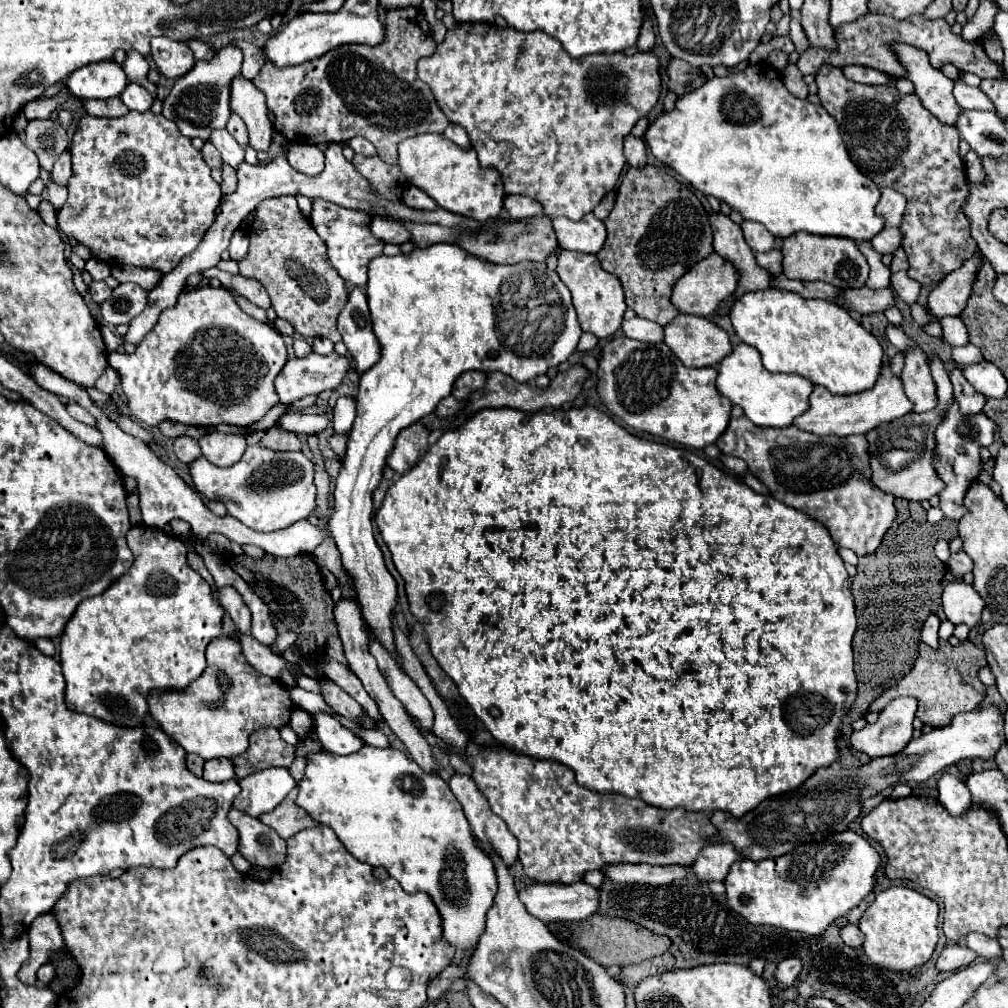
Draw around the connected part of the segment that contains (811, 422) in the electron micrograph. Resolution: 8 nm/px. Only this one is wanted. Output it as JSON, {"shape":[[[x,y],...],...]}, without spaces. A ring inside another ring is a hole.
{"shape":[[[879,375],[877,383],[871,389],[855,393],[855,397],[835,397],[825,387],[816,385],[809,397],[809,404],[809,411],[803,413],[799,421],[795,421],[795,427],[815,435],[839,435],[839,437],[869,433],[877,425],[891,423],[913,411],[911,401],[903,391],[901,377],[895,377],[895,375],[891,377]]]}

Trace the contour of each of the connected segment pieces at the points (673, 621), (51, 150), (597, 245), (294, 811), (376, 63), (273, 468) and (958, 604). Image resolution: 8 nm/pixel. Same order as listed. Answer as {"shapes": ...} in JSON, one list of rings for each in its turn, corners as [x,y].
{"shapes":[[[[581,407],[569,411],[557,409],[551,413],[539,411],[533,415],[525,415],[523,411],[517,409],[483,409],[471,419],[467,419],[467,423],[461,425],[459,429],[443,433],[439,441],[431,445],[429,451],[421,457],[421,461],[387,489],[387,495],[379,511],[375,513],[375,523],[383,535],[383,541],[393,553],[393,563],[405,581],[411,613],[423,625],[429,637],[429,647],[433,657],[439,661],[441,669],[455,681],[459,693],[465,697],[465,701],[479,717],[479,721],[485,725],[485,729],[495,737],[495,741],[507,745],[507,749],[527,753],[529,757],[559,761],[571,767],[575,771],[577,783],[585,785],[591,791],[603,791],[603,793],[615,791],[627,797],[639,797],[645,803],[651,803],[661,809],[673,809],[673,807],[683,807],[687,811],[721,809],[721,811],[731,811],[733,817],[743,817],[743,813],[755,809],[763,799],[799,787],[815,769],[829,767],[837,761],[839,755],[835,745],[837,729],[843,715],[847,713],[847,709],[853,705],[857,697],[855,671],[853,671],[854,653],[851,649],[851,639],[857,629],[857,617],[855,617],[855,603],[851,593],[851,577],[845,569],[845,563],[839,557],[837,545],[829,537],[829,531],[819,521],[813,521],[809,515],[773,499],[771,495],[755,493],[739,477],[725,473],[723,469],[711,465],[703,457],[689,453],[681,447],[639,439],[631,435],[627,429],[623,429],[621,425],[617,425],[607,413],[595,407]]],[[[53,119],[29,121],[23,131],[23,141],[37,155],[39,165],[47,171],[53,169],[55,157],[59,157],[59,153],[63,153],[63,149],[69,145],[63,125]]],[[[587,213],[581,221],[571,221],[567,217],[553,219],[553,229],[557,233],[559,249],[597,253],[605,241],[605,225],[593,213]]],[[[293,789],[273,811],[259,815],[259,821],[275,829],[283,839],[289,839],[295,833],[317,825],[315,819],[305,809],[299,809],[295,805],[295,797],[297,797],[297,789]]],[[[393,9],[387,11],[387,41],[383,45],[341,45],[335,51],[325,53],[319,59],[307,61],[303,65],[291,65],[277,69],[269,61],[263,65],[255,77],[255,85],[265,93],[267,107],[275,115],[275,129],[291,143],[311,143],[311,145],[329,145],[329,143],[347,143],[353,137],[365,137],[377,147],[377,155],[393,165],[393,155],[397,153],[399,141],[421,135],[421,133],[443,133],[449,125],[449,119],[441,113],[437,101],[429,87],[417,77],[417,61],[435,53],[435,41],[431,37],[429,25],[421,9]]],[[[261,445],[247,447],[241,461],[231,467],[219,469],[199,457],[189,467],[195,491],[209,501],[221,501],[227,515],[239,519],[253,531],[279,531],[301,519],[307,519],[315,509],[315,483],[313,463],[301,453],[271,451]]],[[[948,583],[942,593],[942,607],[951,623],[965,623],[969,627],[981,625],[981,611],[985,601],[972,585]]]]}

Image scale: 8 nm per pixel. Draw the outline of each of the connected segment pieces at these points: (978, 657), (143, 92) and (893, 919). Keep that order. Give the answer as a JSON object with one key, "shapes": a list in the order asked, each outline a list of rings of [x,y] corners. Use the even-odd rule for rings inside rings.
{"shapes":[[[[939,641],[939,649],[931,649],[929,645],[921,643],[919,657],[915,661],[915,667],[909,671],[909,675],[903,677],[899,685],[895,685],[895,689],[889,689],[887,693],[883,693],[883,697],[871,703],[867,711],[869,713],[881,711],[887,705],[887,701],[891,701],[893,697],[911,695],[919,699],[917,717],[923,723],[933,727],[945,727],[947,723],[951,723],[955,715],[977,709],[985,699],[987,687],[979,679],[979,669],[983,669],[985,665],[987,665],[985,653],[977,649],[971,641],[963,641],[955,647],[949,641]]],[[[129,83],[123,93],[119,95],[119,99],[129,107],[129,111],[149,111],[153,97],[149,95],[149,91],[137,83]]],[[[899,885],[877,893],[869,909],[859,919],[859,929],[865,935],[863,951],[867,959],[879,969],[895,973],[925,965],[937,945],[937,913],[939,907],[933,899],[909,887]]]]}

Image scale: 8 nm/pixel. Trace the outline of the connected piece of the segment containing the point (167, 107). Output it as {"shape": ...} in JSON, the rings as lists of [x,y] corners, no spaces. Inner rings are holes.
{"shape":[[[225,45],[217,51],[213,59],[197,61],[191,73],[179,77],[171,93],[163,99],[163,117],[173,121],[185,137],[199,137],[201,141],[209,141],[211,131],[223,129],[229,121],[229,89],[231,81],[241,73],[241,63],[243,51],[237,45]]]}

